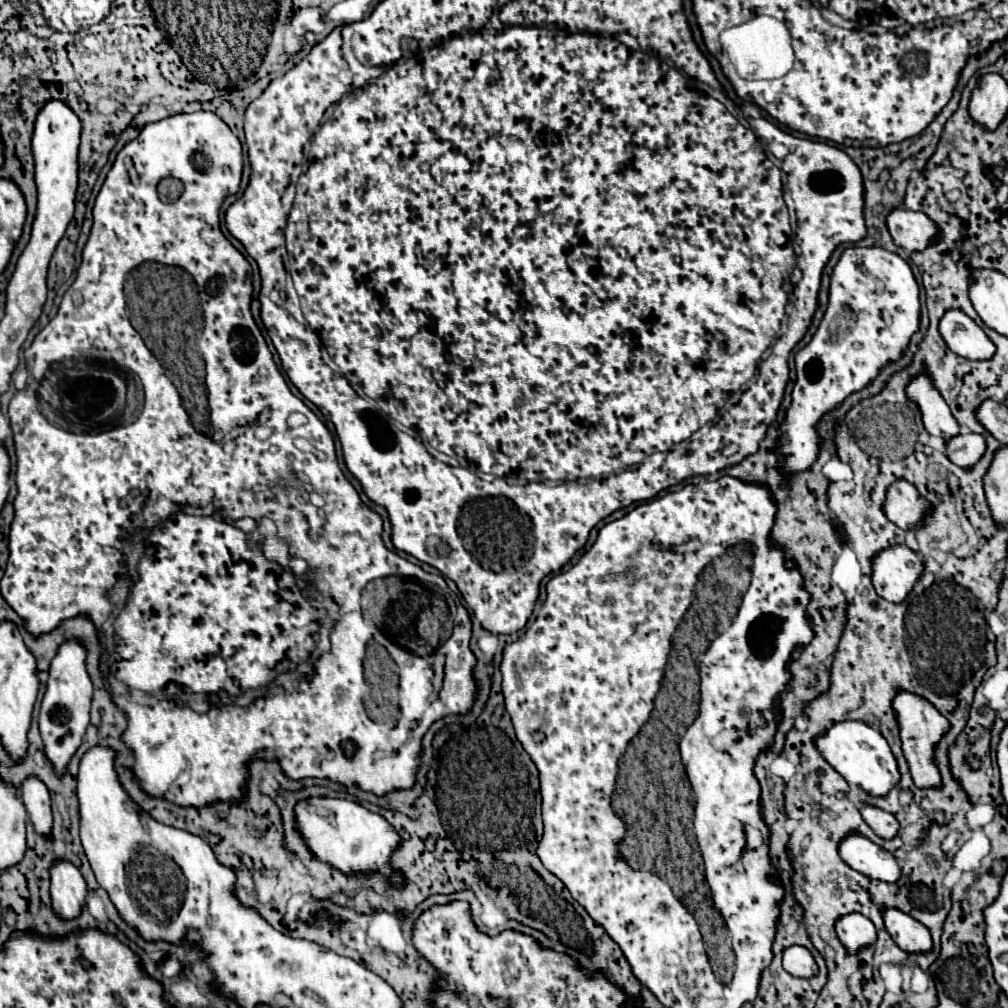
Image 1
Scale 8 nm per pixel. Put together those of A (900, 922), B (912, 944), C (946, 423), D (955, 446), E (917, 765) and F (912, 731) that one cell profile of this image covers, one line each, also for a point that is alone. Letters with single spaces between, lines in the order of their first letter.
A B
C
D
E F

